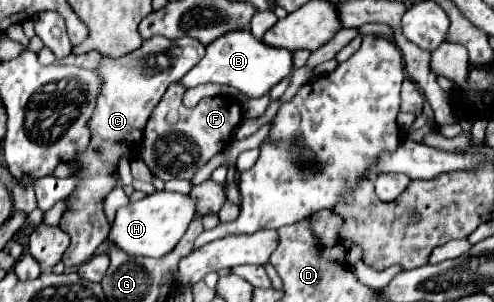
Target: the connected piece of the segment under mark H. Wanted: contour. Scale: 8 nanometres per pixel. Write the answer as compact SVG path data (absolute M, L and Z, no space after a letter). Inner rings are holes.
M171 191L151 193L141 201L129 203L127 207L121 207L117 211L115 221L111 225L109 241L119 245L125 253L145 255L145 257L163 257L165 253L171 253L175 245L181 241L195 213L197 213L197 201L191 195L181 195Z

